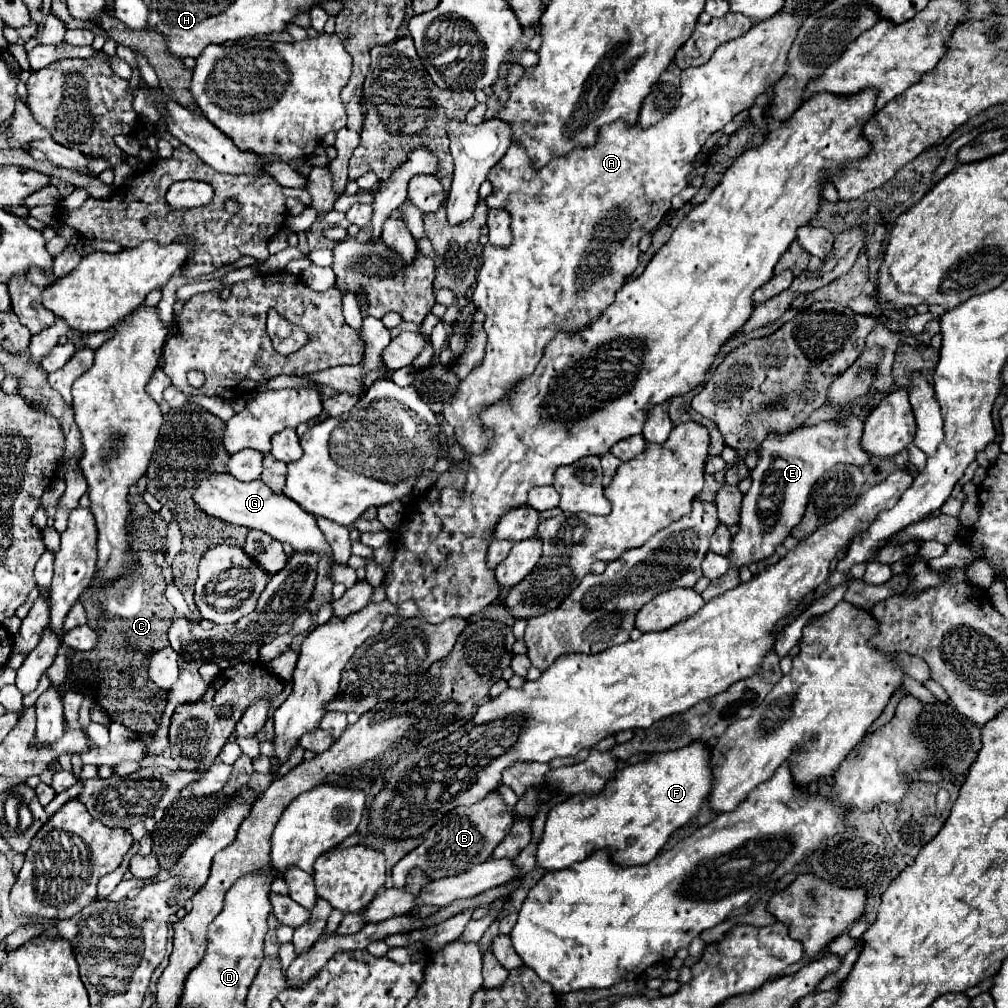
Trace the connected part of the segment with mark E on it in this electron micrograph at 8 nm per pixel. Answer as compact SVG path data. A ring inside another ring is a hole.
M852 417L840 425L836 425L836 421L820 421L814 427L800 427L786 435L768 435L758 449L758 465L750 475L752 487L742 501L740 531L732 539L732 551L728 553L730 567L748 567L754 561L774 555L776 547L782 545L792 527L800 523L810 489L824 471L836 463L862 467L870 461L868 453L860 449L862 425L860 419Z

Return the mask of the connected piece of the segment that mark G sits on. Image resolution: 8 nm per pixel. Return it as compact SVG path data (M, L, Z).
M226 473L210 475L210 477L196 483L192 499L202 513L216 517L220 521L232 523L232 525L260 529L282 543L290 543L296 551L330 553L330 547L328 547L320 527L316 525L316 519L312 519L312 515L308 515L300 505L292 503L292 499L288 499L286 495L276 495L260 479L250 481L250 483L240 483L232 475L226 475Z

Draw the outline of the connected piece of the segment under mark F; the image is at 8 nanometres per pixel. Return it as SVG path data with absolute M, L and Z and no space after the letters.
M690 743L688 747L668 753L654 753L638 765L628 765L620 769L616 773L616 779L612 779L606 785L606 789L600 791L598 795L578 793L576 797L570 797L564 803L556 803L548 813L542 839L538 841L536 847L536 865L542 867L544 871L558 871L570 867L572 863L600 849L608 849L612 863L620 867L646 865L664 847L668 835L672 835L686 821L696 817L700 803L708 797L712 787L712 769L708 765L708 759L710 751L702 743Z

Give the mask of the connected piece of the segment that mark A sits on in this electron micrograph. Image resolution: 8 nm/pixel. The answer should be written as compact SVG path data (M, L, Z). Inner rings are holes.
M784 11L768 21L756 23L748 33L720 45L708 63L682 71L680 105L650 129L642 129L640 125L630 127L616 121L600 131L594 147L576 149L568 157L552 159L540 171L532 169L532 161L524 147L512 145L496 167L488 171L492 193L486 197L486 205L488 209L504 209L510 213L514 241L508 249L484 247L484 263L478 271L474 289L474 305L486 313L486 355L480 367L474 367L470 375L460 381L454 399L442 411L468 455L482 453L492 439L488 437L488 431L480 427L480 411L500 401L510 391L510 385L532 375L546 343L556 333L574 335L596 321L600 311L614 301L616 291L638 267L638 241L660 225L664 215L670 211L670 199L690 185L688 175L694 169L692 163L706 139L738 113L750 109L760 93L784 77L788 69L788 51L800 25L802 21L798 13Z

